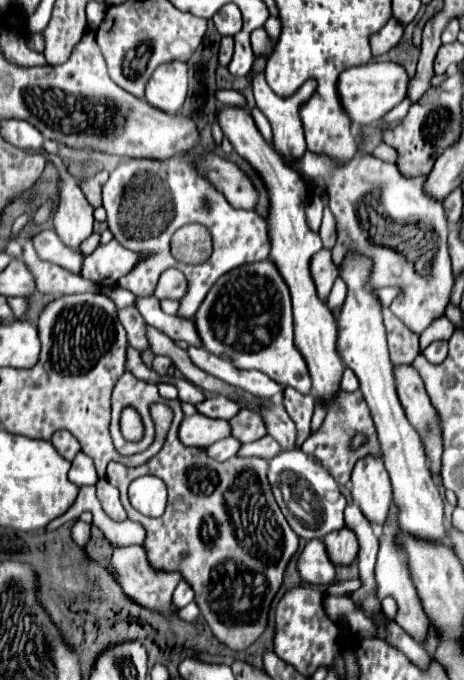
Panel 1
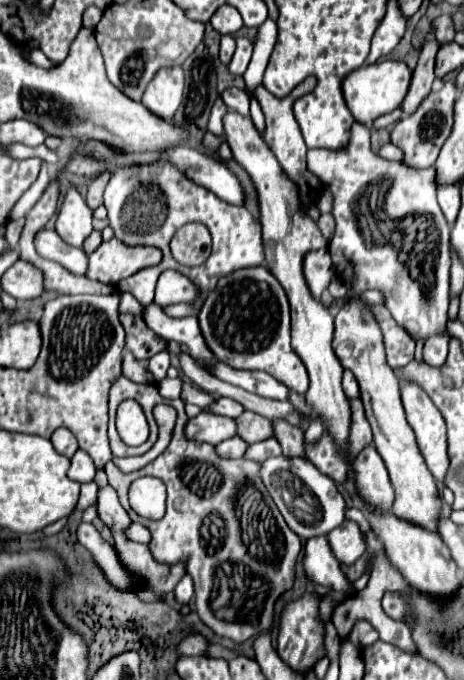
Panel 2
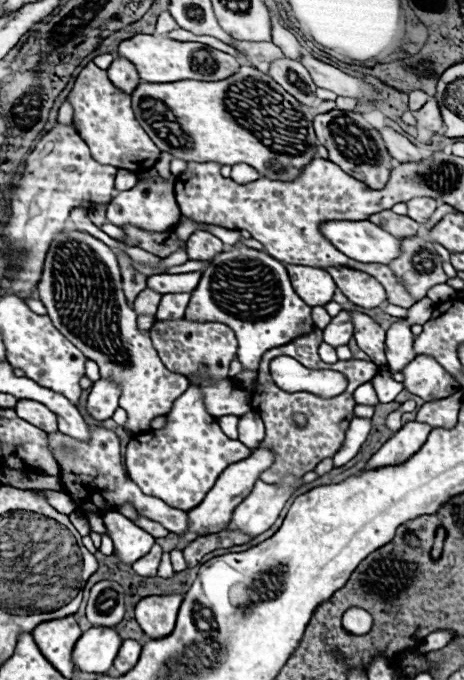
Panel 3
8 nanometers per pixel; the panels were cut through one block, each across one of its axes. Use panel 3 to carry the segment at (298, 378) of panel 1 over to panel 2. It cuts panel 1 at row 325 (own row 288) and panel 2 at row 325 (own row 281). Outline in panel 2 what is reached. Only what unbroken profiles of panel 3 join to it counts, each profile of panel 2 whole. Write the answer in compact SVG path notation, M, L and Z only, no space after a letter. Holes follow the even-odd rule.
M264 266L224 276L206 296L198 320L206 344L212 344L212 352L224 360L224 364L232 364L232 368L260 368L298 394L308 390L306 368L290 348L288 298Z

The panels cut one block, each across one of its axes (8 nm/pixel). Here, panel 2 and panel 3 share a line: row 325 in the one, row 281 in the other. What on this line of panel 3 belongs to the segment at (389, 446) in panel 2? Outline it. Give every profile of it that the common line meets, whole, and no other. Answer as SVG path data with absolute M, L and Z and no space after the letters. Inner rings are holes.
M328 268L328 272L344 296L356 306L376 308L386 300L382 284L364 272L356 272L352 268Z

